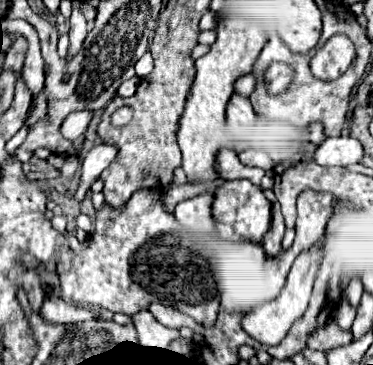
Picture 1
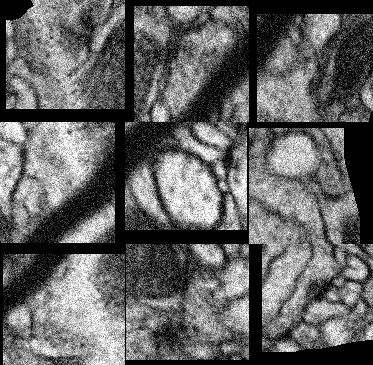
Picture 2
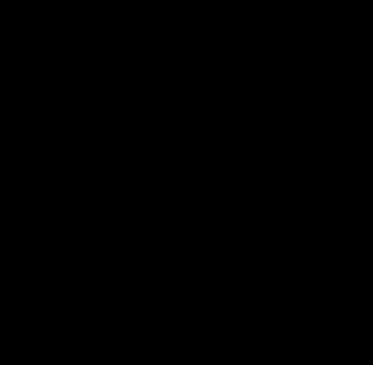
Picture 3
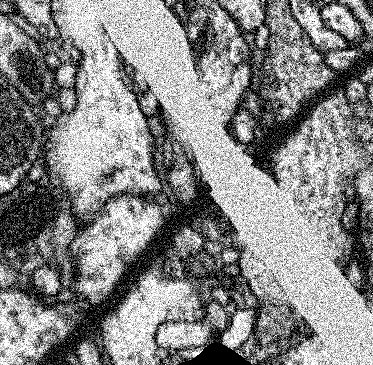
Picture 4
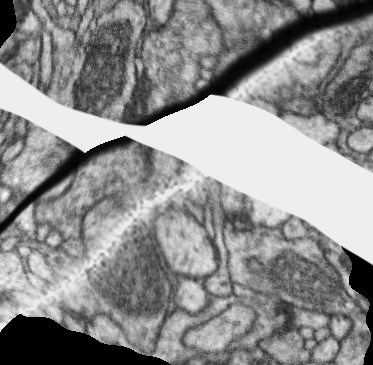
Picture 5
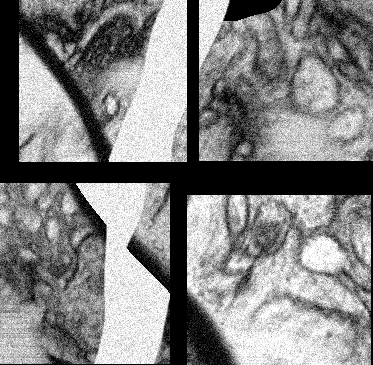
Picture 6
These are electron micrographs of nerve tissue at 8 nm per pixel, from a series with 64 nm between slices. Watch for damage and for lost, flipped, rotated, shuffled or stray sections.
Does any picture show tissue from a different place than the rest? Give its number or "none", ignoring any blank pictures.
4

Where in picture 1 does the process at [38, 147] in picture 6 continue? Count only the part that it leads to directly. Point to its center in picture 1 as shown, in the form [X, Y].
[107, 59]

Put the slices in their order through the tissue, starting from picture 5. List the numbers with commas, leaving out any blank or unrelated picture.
5, 1, 2, 6

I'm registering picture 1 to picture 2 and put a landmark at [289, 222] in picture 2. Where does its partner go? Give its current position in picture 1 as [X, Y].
[344, 195]

